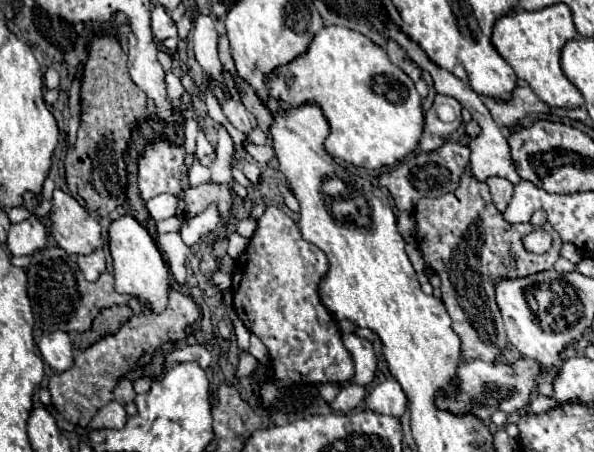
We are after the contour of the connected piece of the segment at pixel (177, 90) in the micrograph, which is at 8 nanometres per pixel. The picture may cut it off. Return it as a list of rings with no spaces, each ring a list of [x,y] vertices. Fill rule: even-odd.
[[[173,73],[165,74],[165,82],[167,87],[167,94],[173,101],[179,101],[184,94],[185,89],[181,84],[180,79]]]

